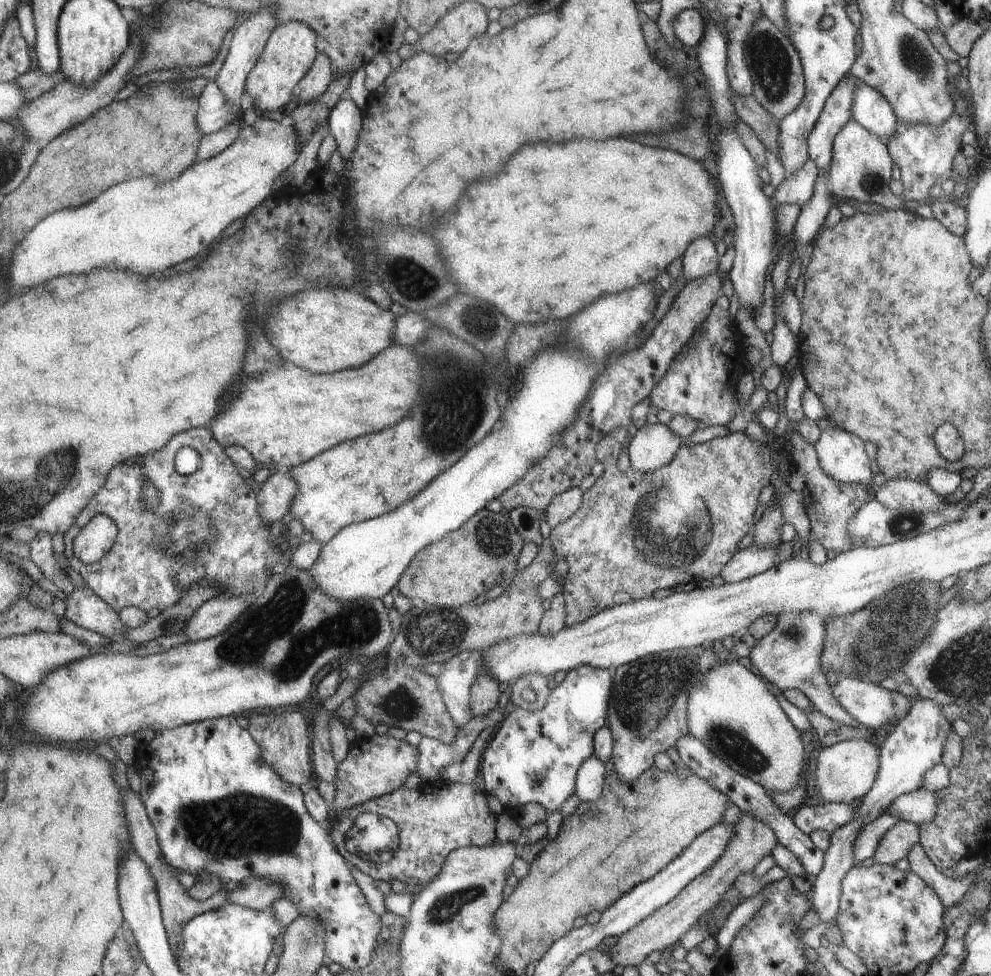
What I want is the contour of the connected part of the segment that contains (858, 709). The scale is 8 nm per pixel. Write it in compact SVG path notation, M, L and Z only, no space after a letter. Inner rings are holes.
M839 677L832 690L846 712L849 712L860 724L876 731L887 725L895 727L908 714L913 705L912 700L898 691L888 691L880 685L854 677Z

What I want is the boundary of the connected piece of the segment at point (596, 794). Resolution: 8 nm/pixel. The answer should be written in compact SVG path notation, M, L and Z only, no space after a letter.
M596 755L581 764L575 794L581 802L596 802L605 788L606 768Z

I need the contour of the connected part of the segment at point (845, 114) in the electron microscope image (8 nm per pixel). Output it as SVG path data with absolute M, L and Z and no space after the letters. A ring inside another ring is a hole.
M846 75L837 84L809 136L809 159L820 172L830 172L834 139L853 118L853 102L858 90L858 81L854 76Z

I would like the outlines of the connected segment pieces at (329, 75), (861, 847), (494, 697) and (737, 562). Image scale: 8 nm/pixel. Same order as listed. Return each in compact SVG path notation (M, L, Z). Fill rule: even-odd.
M318 51L317 59L313 66L306 72L301 82L297 84L295 92L298 95L299 104L306 104L312 100L318 100L329 88L333 80L333 65L326 54Z
M883 812L876 820L869 822L860 830L856 842L854 842L854 860L856 863L872 858L876 854L878 843L884 834L894 826L900 818L892 816L890 812Z
M490 672L478 676L471 691L470 705L473 716L486 716L496 709L500 696L500 686L496 676L490 676Z
M782 541L776 546L751 546L738 551L733 559L721 571L725 583L738 582L760 574L776 564Z

